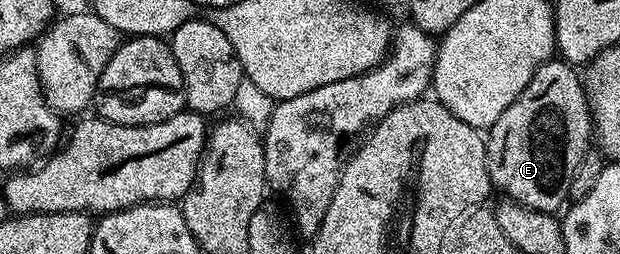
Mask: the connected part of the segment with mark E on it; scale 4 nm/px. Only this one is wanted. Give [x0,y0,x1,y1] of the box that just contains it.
[487,57,594,213]

